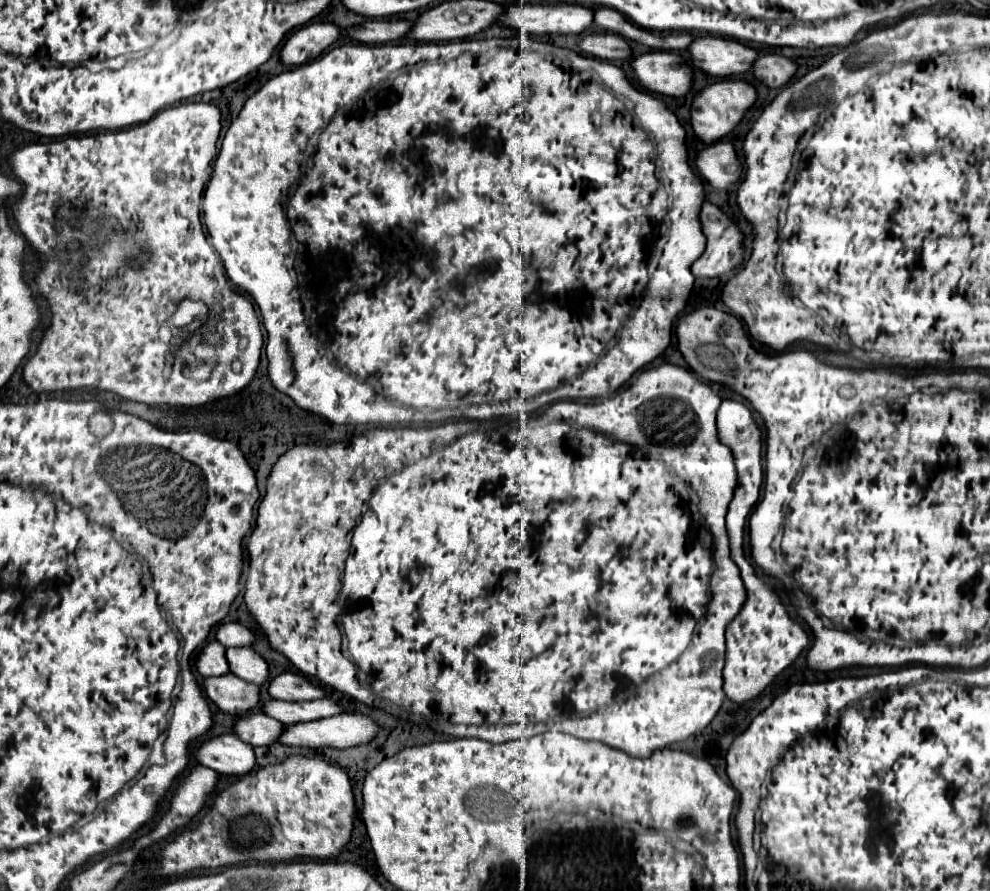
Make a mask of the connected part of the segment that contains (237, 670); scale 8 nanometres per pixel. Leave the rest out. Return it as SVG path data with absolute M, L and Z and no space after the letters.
M232 647L226 649L226 659L230 663L230 671L254 685L264 685L268 679L266 661L252 647Z

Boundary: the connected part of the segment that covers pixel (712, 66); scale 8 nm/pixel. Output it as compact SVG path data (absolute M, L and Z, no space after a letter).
M700 37L690 45L690 55L694 67L714 75L730 77L742 75L752 69L752 63L758 59L758 51L746 47L732 39L722 37Z

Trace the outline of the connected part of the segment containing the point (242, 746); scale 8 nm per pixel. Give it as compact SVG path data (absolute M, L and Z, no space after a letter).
M220 735L202 743L196 759L222 775L246 775L256 765L254 747L240 741L238 735Z

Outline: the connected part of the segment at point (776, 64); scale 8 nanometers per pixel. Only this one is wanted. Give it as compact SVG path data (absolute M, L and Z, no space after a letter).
M776 53L762 55L754 63L754 75L772 89L786 85L796 75L796 71L798 71L798 63L794 59Z

